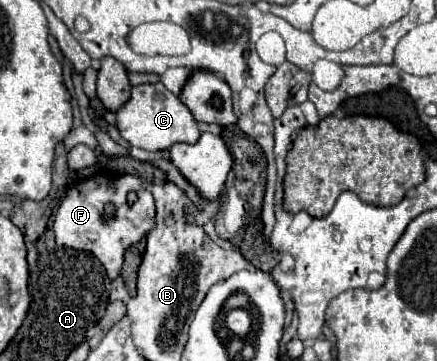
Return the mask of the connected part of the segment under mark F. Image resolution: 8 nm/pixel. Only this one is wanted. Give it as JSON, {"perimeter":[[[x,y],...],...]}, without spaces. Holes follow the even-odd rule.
{"perimeter":[[[97,172],[91,178],[77,180],[61,200],[55,220],[53,220],[53,232],[55,242],[59,246],[75,248],[91,252],[101,260],[101,264],[107,270],[107,276],[115,280],[123,266],[125,250],[131,244],[141,242],[151,230],[155,228],[155,200],[149,190],[143,188],[143,182],[139,176],[121,174],[113,176],[105,172]],[[135,191],[139,200],[135,204],[127,204],[127,192]],[[111,202],[117,208],[117,216],[113,220],[103,220],[103,208]]]}

